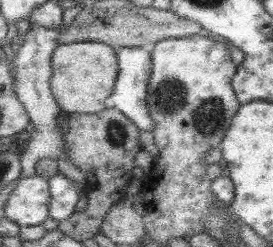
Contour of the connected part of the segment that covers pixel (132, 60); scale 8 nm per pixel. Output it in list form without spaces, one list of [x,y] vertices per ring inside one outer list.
[[[126,46],[119,47],[119,75],[110,98],[110,104],[123,112],[138,128],[148,132],[154,132],[154,118],[150,116],[149,84],[153,75],[153,53],[150,48]]]

